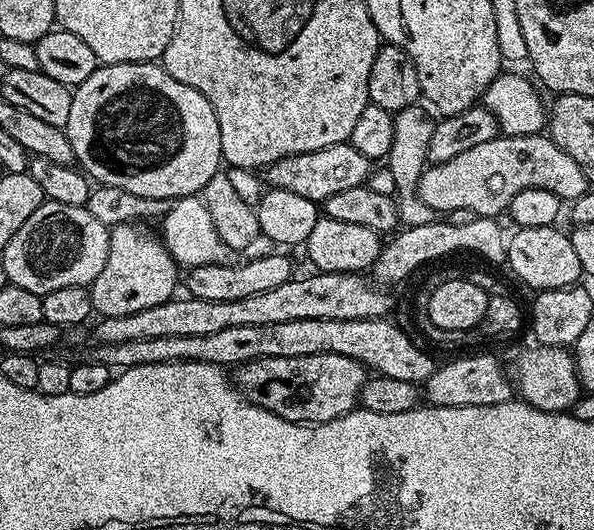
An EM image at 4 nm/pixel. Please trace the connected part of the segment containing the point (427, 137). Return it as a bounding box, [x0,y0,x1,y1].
[385,104,437,227]

